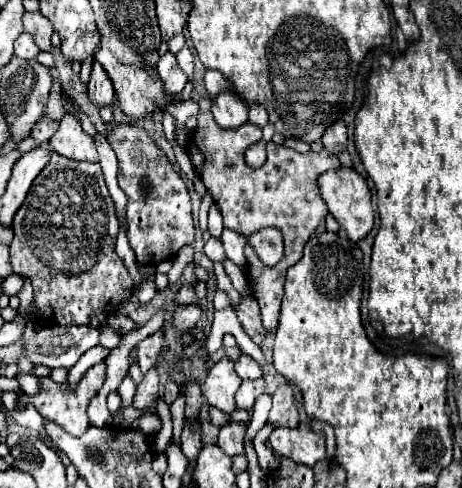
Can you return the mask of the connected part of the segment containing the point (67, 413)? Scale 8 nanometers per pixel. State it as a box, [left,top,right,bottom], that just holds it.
[17,362,106,436]

